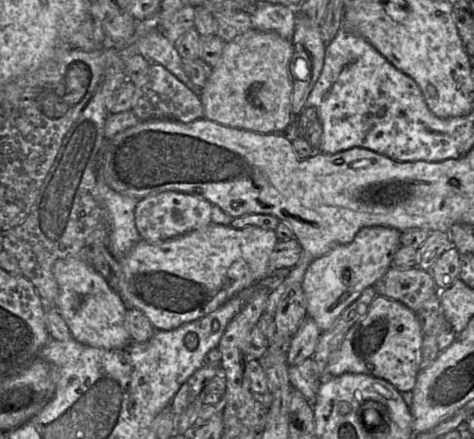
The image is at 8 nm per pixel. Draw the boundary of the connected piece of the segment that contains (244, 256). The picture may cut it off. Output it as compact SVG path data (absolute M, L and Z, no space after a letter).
M214 223L159 243L148 243L141 239L130 253L119 261L124 274L119 296L126 309L141 311L155 330L176 329L214 312L242 290L273 273L270 257L277 242L275 230L257 226L235 229L230 225Z

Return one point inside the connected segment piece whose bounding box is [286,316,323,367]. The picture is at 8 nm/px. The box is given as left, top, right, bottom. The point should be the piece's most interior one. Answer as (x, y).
(303, 345)

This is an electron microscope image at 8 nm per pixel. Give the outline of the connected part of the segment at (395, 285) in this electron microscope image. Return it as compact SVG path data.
M392 266L373 287L377 295L398 301L414 313L440 291L430 271L418 267L399 269Z

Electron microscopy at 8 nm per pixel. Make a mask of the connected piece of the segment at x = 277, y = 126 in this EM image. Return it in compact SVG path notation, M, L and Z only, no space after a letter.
M254 28L225 43L222 56L201 89L204 117L218 124L262 134L284 133L293 122L292 40Z

